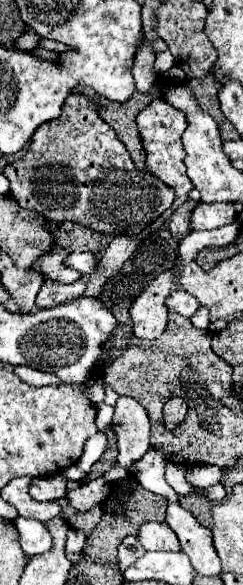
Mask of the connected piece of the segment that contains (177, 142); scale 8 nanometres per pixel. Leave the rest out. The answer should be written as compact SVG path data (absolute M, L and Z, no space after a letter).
M154 99L150 105L146 105L140 111L140 115L136 117L136 123L138 123L142 147L146 151L146 169L154 177L158 177L162 183L172 187L176 197L190 193L190 189L194 185L192 185L190 177L186 175L186 167L184 167L186 153L182 147L182 133L186 131L186 117L182 113L178 113L176 109L172 109L164 99Z

